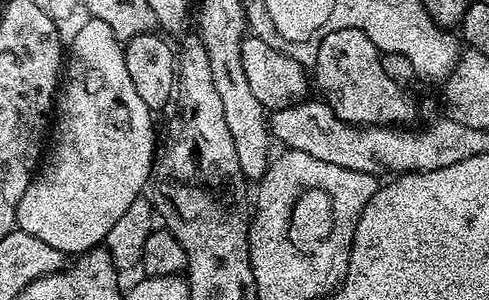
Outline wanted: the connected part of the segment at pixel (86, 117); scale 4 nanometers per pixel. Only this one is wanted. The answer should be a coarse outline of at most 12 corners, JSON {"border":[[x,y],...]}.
{"border":[[89,17],[16,224],[97,249],[158,154],[121,39]]}

